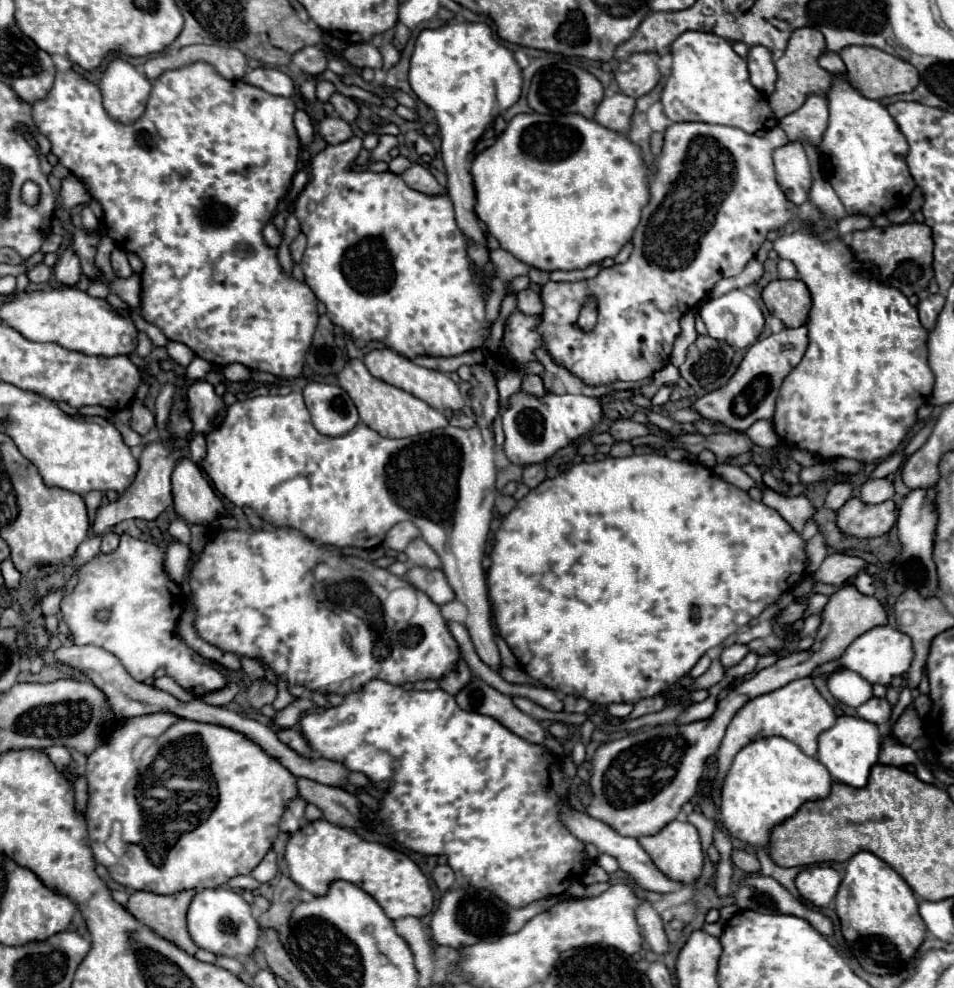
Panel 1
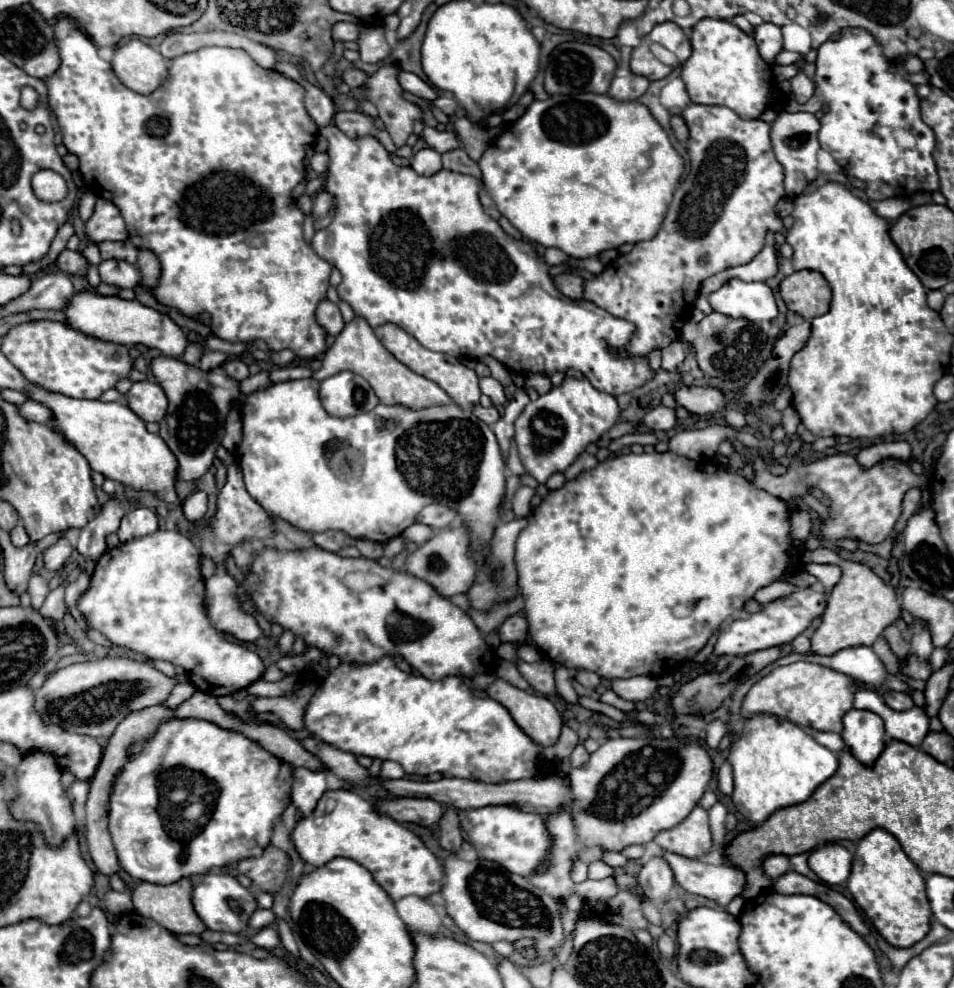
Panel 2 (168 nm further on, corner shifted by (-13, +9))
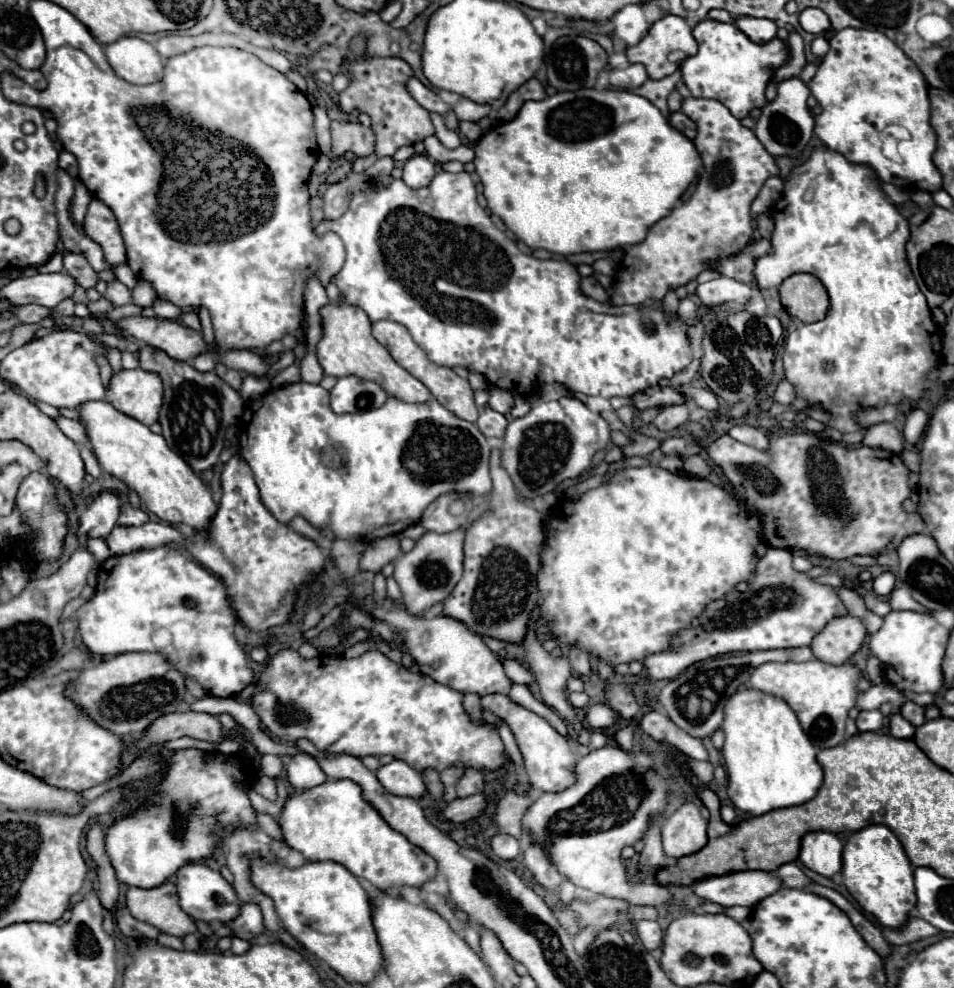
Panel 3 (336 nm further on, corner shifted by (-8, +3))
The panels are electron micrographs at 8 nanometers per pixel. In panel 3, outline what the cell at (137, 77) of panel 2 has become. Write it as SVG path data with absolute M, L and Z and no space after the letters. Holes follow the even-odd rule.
M119 38L105 46L105 56L113 72L131 84L153 84L163 78L163 58L141 38Z

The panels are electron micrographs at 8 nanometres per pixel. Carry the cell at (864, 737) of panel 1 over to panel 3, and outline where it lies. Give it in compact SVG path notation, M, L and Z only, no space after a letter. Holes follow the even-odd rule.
M871 710L871 712L859 712L855 724L857 732L881 732L885 720L879 710Z

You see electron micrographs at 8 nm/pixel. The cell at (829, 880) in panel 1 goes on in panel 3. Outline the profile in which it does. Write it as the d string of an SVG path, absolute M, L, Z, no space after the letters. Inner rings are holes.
M809 832L801 840L799 860L809 870L833 878L843 866L843 842L831 832Z

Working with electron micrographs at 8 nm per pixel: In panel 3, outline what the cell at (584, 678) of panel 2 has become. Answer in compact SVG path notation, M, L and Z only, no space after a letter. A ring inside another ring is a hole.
M571 646L569 650L569 662L571 662L571 668L577 676L589 676L591 674L591 658L587 652Z

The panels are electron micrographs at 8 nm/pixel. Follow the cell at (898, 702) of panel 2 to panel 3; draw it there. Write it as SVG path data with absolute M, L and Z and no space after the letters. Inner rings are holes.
M905 702L905 704L901 704L901 708L899 708L899 714L905 718L905 720L909 720L911 724L915 724L915 726L921 726L923 722L925 722L925 716L923 716L923 706L917 706L915 702Z

